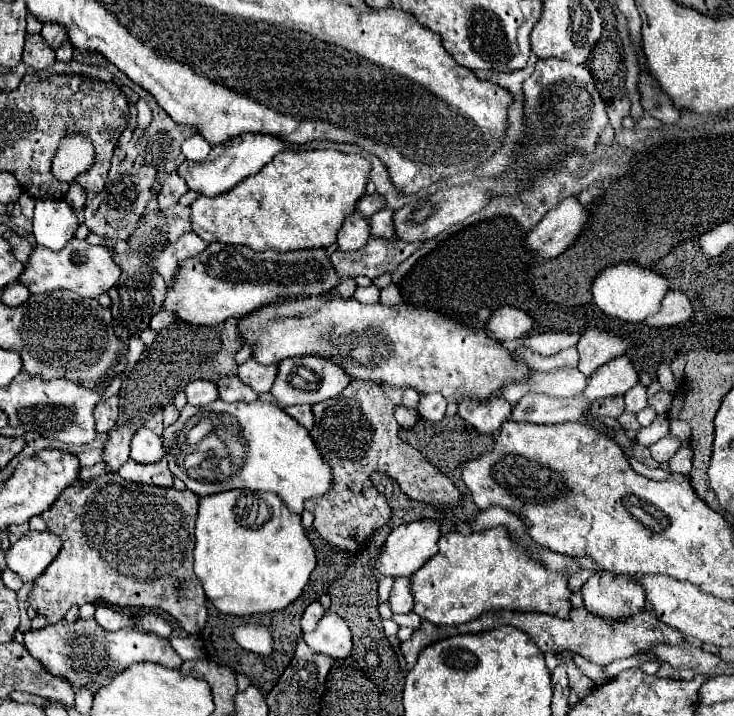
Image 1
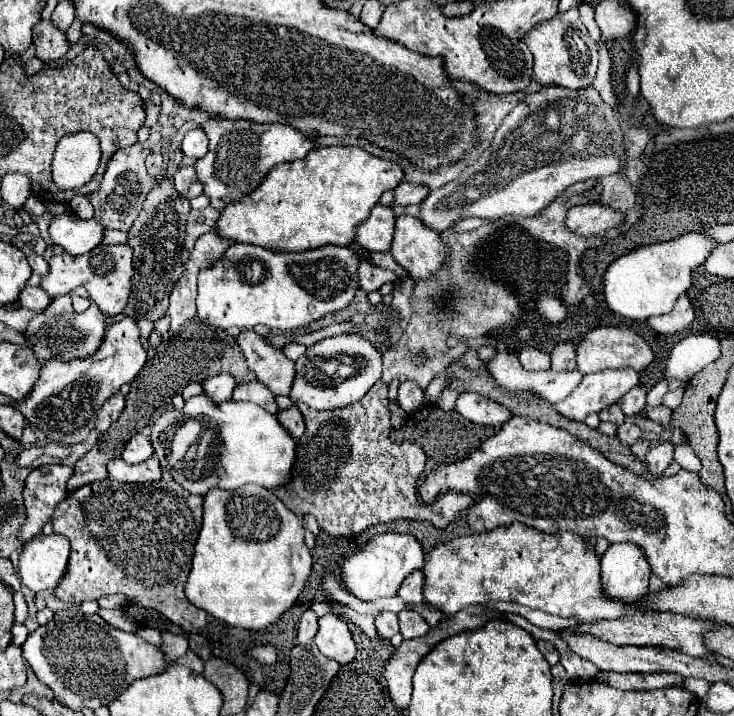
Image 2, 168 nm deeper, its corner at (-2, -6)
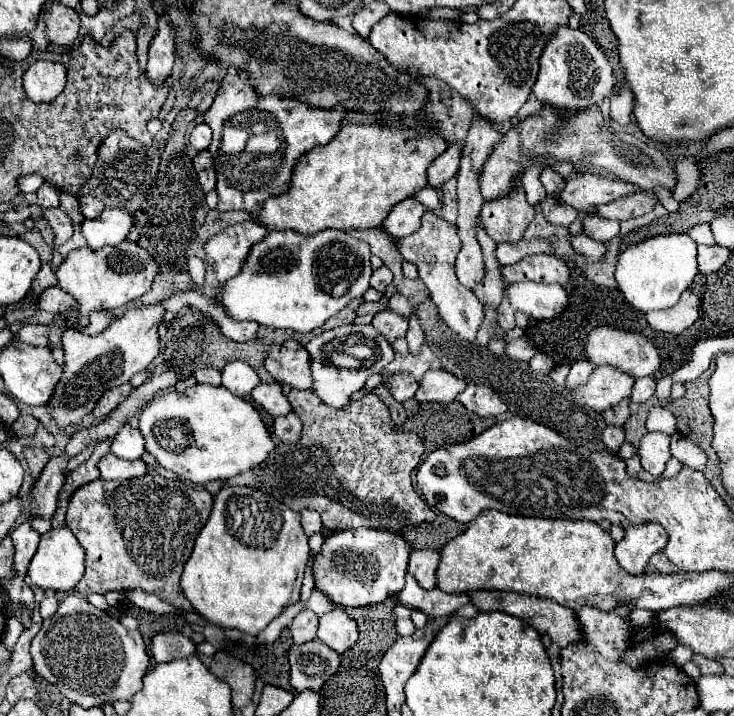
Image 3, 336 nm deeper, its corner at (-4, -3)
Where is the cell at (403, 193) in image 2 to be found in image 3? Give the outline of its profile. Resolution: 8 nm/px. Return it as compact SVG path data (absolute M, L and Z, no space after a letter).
M456 142L450 144L448 150L440 154L436 162L432 162L432 166L428 168L428 186L434 188L450 180L460 168L460 156L462 156L462 146Z

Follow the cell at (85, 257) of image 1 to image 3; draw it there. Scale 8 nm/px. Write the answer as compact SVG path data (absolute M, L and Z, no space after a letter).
M128 240L118 246L104 246L100 250L92 248L72 250L56 272L58 286L78 300L80 312L84 316L88 316L94 310L120 308L136 302L150 290L156 274L158 264L148 254L148 250Z

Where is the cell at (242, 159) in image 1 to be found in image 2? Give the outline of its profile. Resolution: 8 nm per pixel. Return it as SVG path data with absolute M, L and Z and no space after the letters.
M208 119L204 123L204 133L210 139L208 153L196 161L196 177L204 185L204 193L210 205L216 209L238 201L240 197L254 191L266 173L284 161L304 159L314 147L312 139L306 139L300 131L282 125L258 125L258 123L230 123L226 119Z

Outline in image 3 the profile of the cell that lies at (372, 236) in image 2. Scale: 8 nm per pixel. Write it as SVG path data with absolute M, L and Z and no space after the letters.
M408 198L408 200L396 204L396 208L392 208L392 212L384 220L382 228L392 238L410 236L420 228L420 218L424 212L426 212L426 206L422 206L416 198Z

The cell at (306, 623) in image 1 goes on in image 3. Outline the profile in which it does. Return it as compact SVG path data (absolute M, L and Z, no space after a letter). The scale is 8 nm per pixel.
M302 610L290 624L294 644L304 644L314 640L316 630L318 630L318 616L312 610Z

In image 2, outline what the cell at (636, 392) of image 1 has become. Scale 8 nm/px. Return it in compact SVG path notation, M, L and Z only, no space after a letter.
M634 387L622 397L622 411L626 417L640 413L644 405L646 405L646 391L642 387Z

